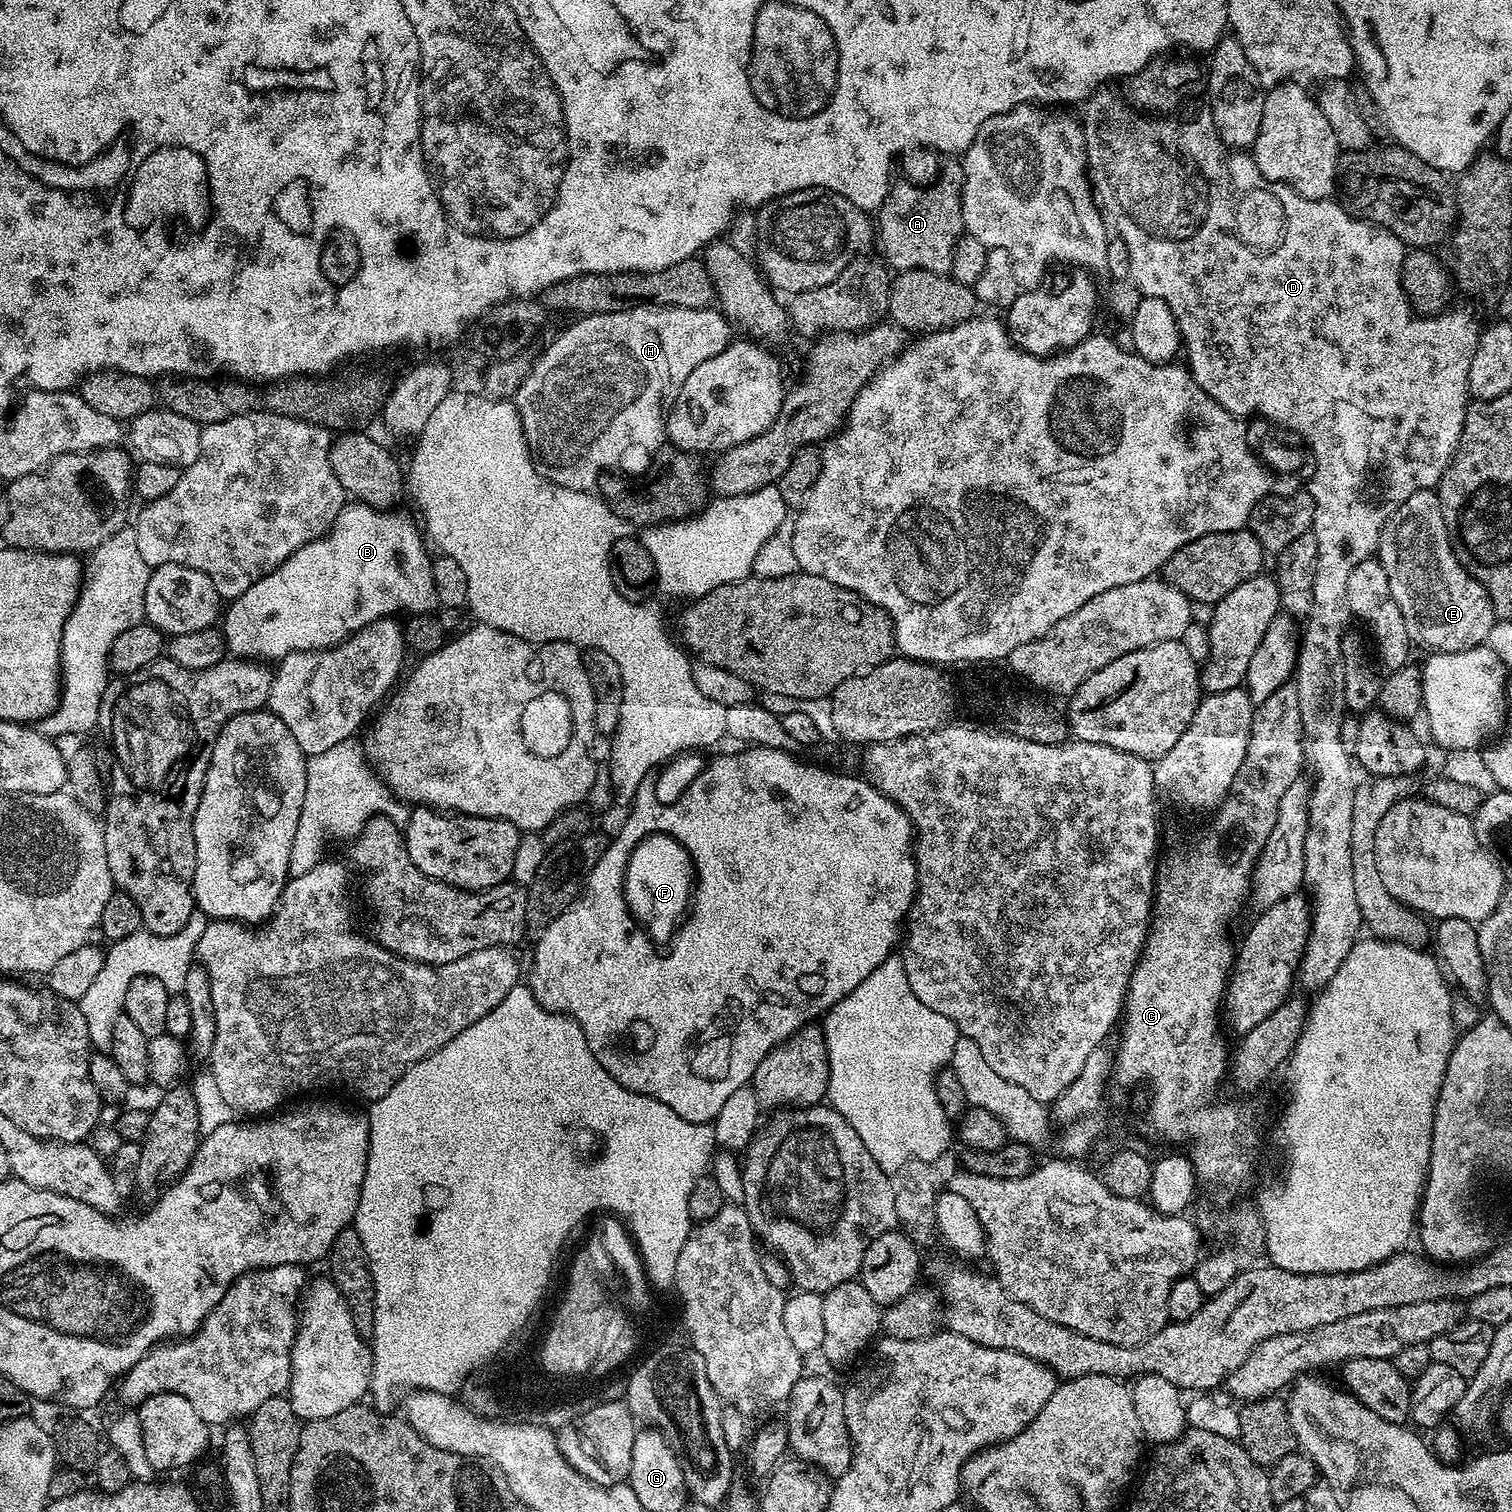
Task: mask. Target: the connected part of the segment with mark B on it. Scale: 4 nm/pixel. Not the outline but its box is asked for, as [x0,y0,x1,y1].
[222,502,438,662]

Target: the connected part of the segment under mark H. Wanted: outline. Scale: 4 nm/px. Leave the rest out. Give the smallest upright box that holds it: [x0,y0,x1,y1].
[514,302,734,492]

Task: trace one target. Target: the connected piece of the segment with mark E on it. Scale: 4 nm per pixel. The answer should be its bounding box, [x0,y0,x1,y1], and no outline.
[1378,488,1498,652]

